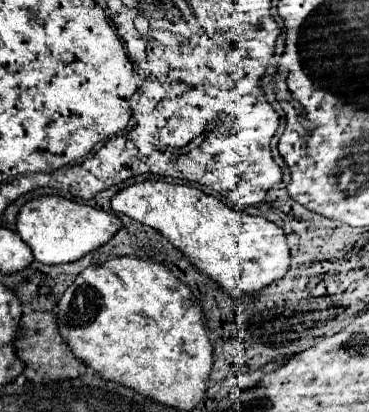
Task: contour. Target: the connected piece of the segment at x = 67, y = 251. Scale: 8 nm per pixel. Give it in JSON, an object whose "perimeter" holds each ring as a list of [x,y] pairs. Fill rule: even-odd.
{"perimeter":[[[44,195],[28,201],[18,213],[18,235],[28,243],[36,261],[46,265],[72,263],[106,245],[122,227],[122,221],[106,211],[64,199],[60,195]]]}

